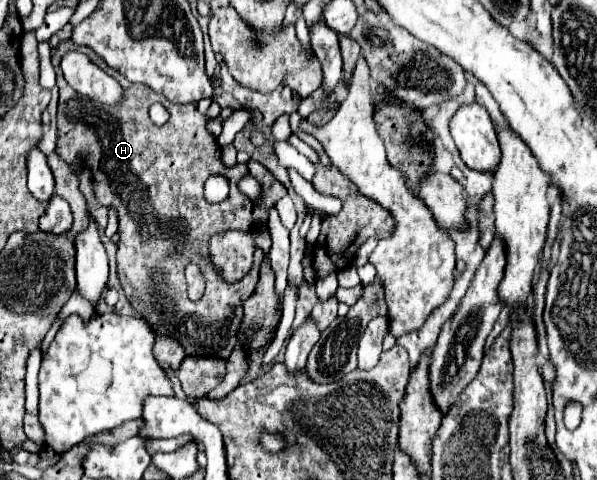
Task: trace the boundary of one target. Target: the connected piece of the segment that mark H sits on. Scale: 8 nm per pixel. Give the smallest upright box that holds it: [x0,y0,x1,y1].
[51,39,264,360]

